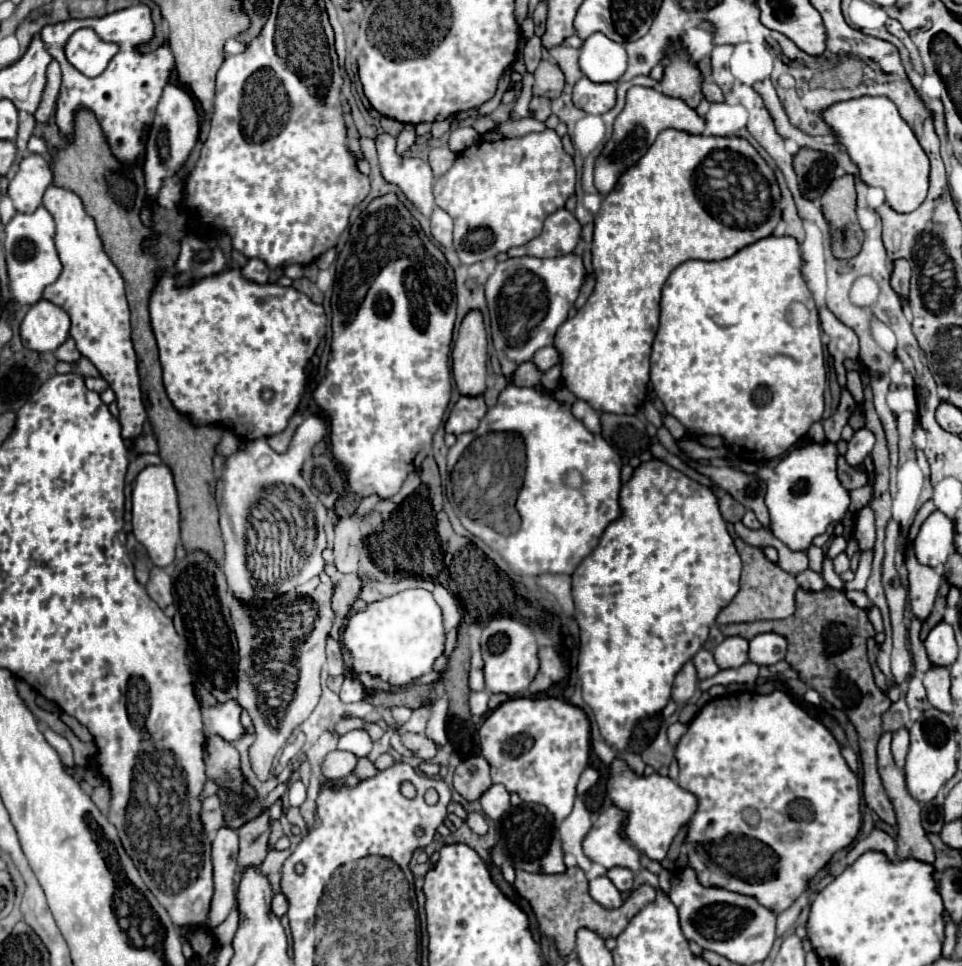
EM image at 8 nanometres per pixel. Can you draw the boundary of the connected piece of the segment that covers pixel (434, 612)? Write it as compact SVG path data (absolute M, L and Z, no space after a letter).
M408 588L366 604L364 610L348 616L342 630L342 648L350 654L352 672L366 690L408 690L414 680L434 670L434 662L444 654L444 644L442 610L432 592L424 588Z

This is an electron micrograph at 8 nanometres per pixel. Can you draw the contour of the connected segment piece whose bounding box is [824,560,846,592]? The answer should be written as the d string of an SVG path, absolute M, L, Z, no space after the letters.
M824 560L824 582L826 582L828 586L836 588L836 590L846 592L844 582L842 582L842 580L840 580L840 576L834 572L834 568L832 568L832 562L830 562L830 560Z

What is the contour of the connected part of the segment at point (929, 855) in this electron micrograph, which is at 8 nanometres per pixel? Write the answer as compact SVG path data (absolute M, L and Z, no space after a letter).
M882 734L880 742L878 742L878 772L880 772L882 784L886 788L886 794L888 794L890 802L892 802L892 806L894 806L896 820L898 820L898 838L896 838L898 858L918 858L918 860L934 864L934 846L930 844L926 832L920 826L920 810L922 808L920 808L920 804L906 790L904 774L902 774L902 770L896 768L894 760L892 760L892 754L890 754L890 740L892 740L890 734Z

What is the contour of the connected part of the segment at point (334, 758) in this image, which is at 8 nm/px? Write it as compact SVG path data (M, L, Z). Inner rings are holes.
M334 750L322 760L320 768L326 778L346 778L356 768L356 762L358 762L358 758L352 752Z

